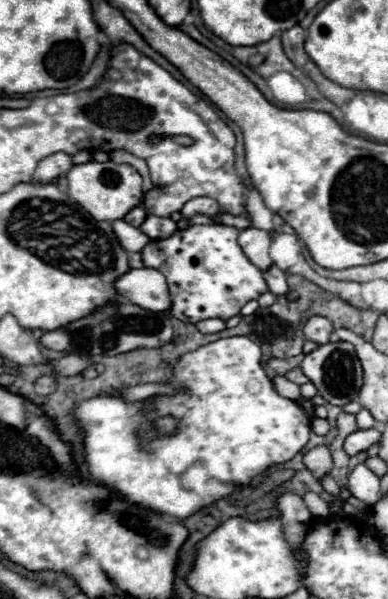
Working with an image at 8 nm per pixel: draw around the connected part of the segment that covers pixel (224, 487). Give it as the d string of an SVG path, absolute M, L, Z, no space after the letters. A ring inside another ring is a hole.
M245 336L215 340L179 358L175 364L173 386L179 390L175 396L157 396L153 402L125 404L121 398L95 396L75 404L73 418L79 430L85 432L85 462L89 478L119 492L127 502L159 514L187 518L197 510L229 496L235 490L231 482L249 482L265 468L291 460L307 444L311 434L311 418L299 402L279 396L273 390L269 376L261 366L261 348ZM173 414L181 420L177 434L159 438L151 426L157 416Z

